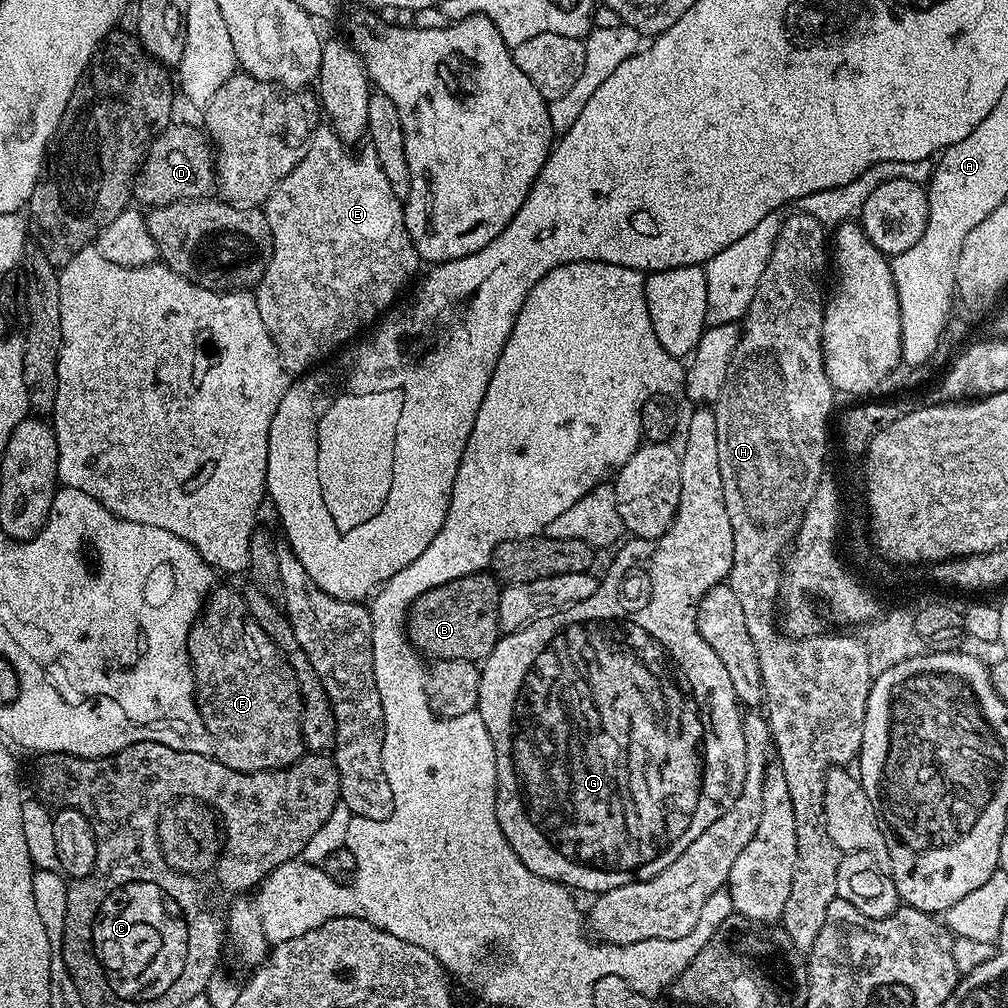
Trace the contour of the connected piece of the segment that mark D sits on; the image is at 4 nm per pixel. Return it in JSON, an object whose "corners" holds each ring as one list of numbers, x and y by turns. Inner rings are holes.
{"corners":[[173,122,160,132,141,159,132,182,133,197,148,204,149,209,161,208,179,200,203,200,213,191,216,179,214,145,203,127]]}

